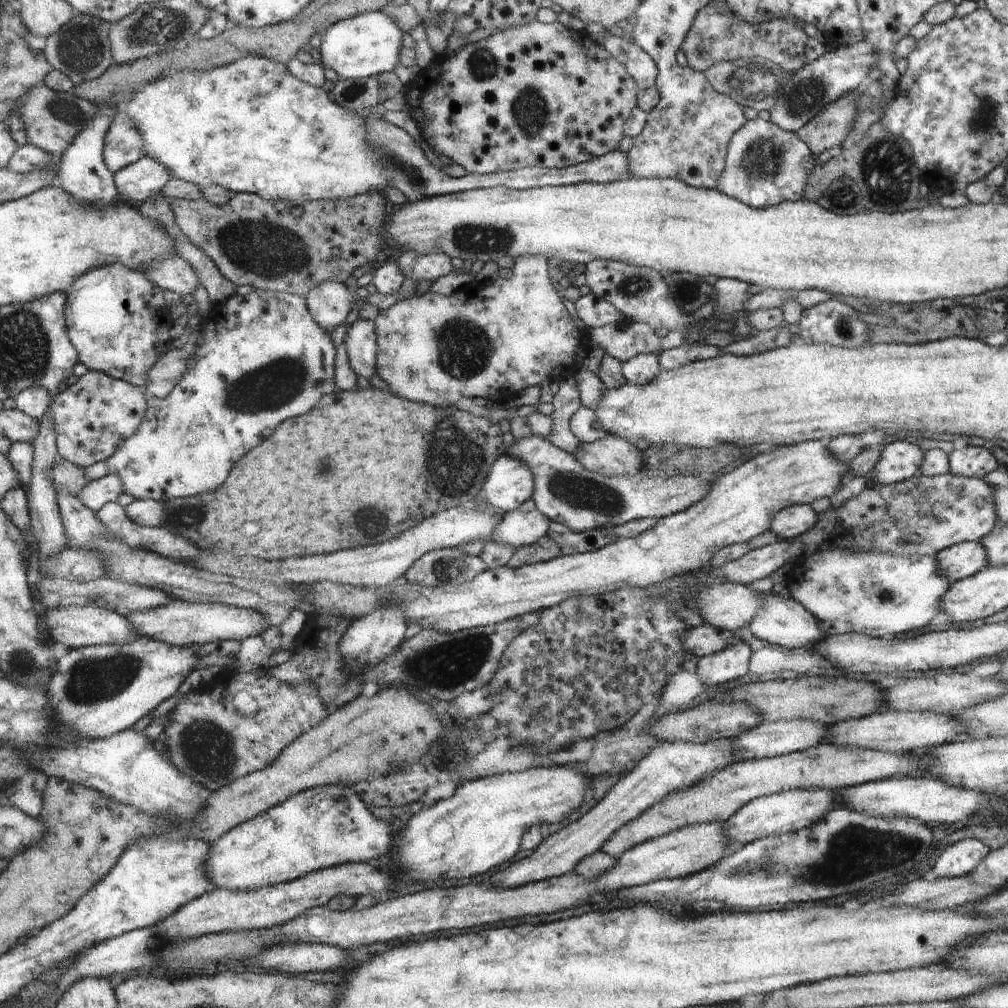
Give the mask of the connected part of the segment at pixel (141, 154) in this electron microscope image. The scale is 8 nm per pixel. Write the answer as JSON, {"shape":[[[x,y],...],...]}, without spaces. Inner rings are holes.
{"shape":[[[122,108],[113,120],[106,139],[105,159],[113,173],[148,156],[146,139],[134,119]]]}

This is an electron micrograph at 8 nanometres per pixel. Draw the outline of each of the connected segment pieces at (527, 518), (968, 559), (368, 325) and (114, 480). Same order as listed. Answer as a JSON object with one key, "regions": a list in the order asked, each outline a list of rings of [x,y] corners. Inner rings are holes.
{"regions":[[[[538,509],[508,511],[491,532],[490,540],[510,545],[514,550],[531,545],[548,534],[552,521]]],[[[966,541],[945,548],[936,556],[941,572],[949,578],[951,584],[976,575],[988,566],[988,556],[979,541]]],[[[357,319],[346,325],[343,344],[352,370],[370,380],[377,372],[377,331],[373,321]]],[[[110,473],[106,477],[92,481],[80,495],[87,507],[93,508],[96,512],[105,504],[116,502],[124,492],[127,492],[125,482],[118,473]]]]}

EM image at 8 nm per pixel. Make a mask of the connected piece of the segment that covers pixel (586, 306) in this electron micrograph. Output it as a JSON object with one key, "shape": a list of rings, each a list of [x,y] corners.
{"shape":[[[592,292],[586,296],[581,296],[575,306],[580,320],[590,329],[616,323],[623,317],[616,306],[602,300],[601,297],[597,297]]]}

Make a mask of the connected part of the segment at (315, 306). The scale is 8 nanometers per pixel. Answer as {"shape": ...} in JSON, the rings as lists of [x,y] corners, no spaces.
{"shape":[[[326,281],[316,285],[305,296],[306,304],[323,329],[332,332],[340,324],[346,325],[346,316],[353,306],[354,299],[364,302],[356,294],[346,289],[343,283]]]}

